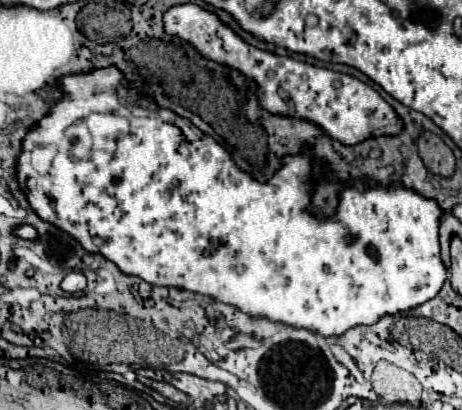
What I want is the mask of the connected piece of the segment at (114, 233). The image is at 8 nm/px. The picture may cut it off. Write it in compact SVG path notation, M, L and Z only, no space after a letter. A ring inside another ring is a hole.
M118 66L96 68L96 70L90 70L90 72L84 72L84 74L60 76L58 86L60 86L62 96L50 106L48 114L42 116L42 120L38 120L26 132L26 136L22 140L22 152L16 160L16 180L20 184L20 190L24 192L30 208L36 212L36 216L40 220L46 220L48 224L54 224L56 228L62 228L62 232L74 236L74 240L78 240L82 244L82 248L86 248L86 252L102 254L104 258L114 262L124 274L138 276L138 278L146 280L152 286L174 286L174 288L198 292L198 294L210 296L214 302L230 304L230 306L238 308L240 312L248 314L250 318L268 318L270 322L288 324L292 328L306 328L314 334L320 334L322 338L342 336L344 332L348 332L354 326L376 324L386 314L408 312L408 310L424 304L426 300L434 298L440 292L440 288L446 280L446 268L442 264L440 244L438 244L438 228L440 228L440 222L442 222L442 208L438 208L438 204L434 204L434 200L422 200L422 196L418 196L418 192L410 192L410 188L402 188L402 184L386 184L386 186L370 184L370 188L362 188L362 184L354 184L354 188L346 188L346 192L338 192L340 202L338 202L338 212L334 212L334 218L320 220L316 216L316 212L308 210L308 206L310 206L310 200L312 200L314 192L318 190L318 184L330 176L328 160L318 158L318 156L310 156L310 152L298 152L298 156L284 156L280 160L280 168L274 172L274 176L268 178L266 182L258 182L250 172L242 170L236 164L234 154L224 144L220 144L212 136L206 136L204 132L194 128L194 124L190 124L190 120L178 116L176 112L158 108L156 100L152 96L144 94L144 92L130 96L130 92L122 88L124 86L124 74ZM92 112L114 112L114 114L120 114L120 116L126 116L126 118L132 120L130 134L126 138L118 140L118 150L114 150L112 154L102 152L102 150L90 152L92 140L90 140L86 122L82 122L82 120ZM178 124L186 124L186 126L194 128L198 138L188 140ZM36 142L56 144L58 146L58 154L56 154L56 158L52 162L52 168L46 176L40 176L30 164L30 150L34 148ZM314 160L318 160L318 164L322 168L322 174L314 172L314 166L316 166Z

